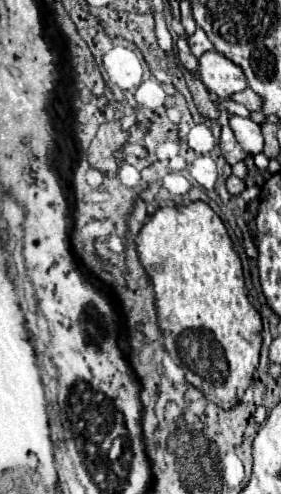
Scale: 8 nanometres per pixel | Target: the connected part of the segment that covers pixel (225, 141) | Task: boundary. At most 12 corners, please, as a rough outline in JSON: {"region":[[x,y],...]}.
{"region":[[230,127],[222,129],[222,157],[234,165],[246,159],[246,153],[234,139]]}

